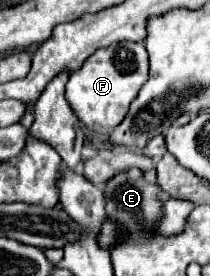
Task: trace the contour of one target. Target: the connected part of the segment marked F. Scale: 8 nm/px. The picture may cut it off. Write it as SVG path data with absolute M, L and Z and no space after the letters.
M123 42L107 48L99 48L93 56L87 58L79 72L73 72L67 82L65 98L75 110L77 118L91 130L103 126L107 130L115 128L127 114L129 104L139 94L141 86L147 82L149 58L141 42Z

